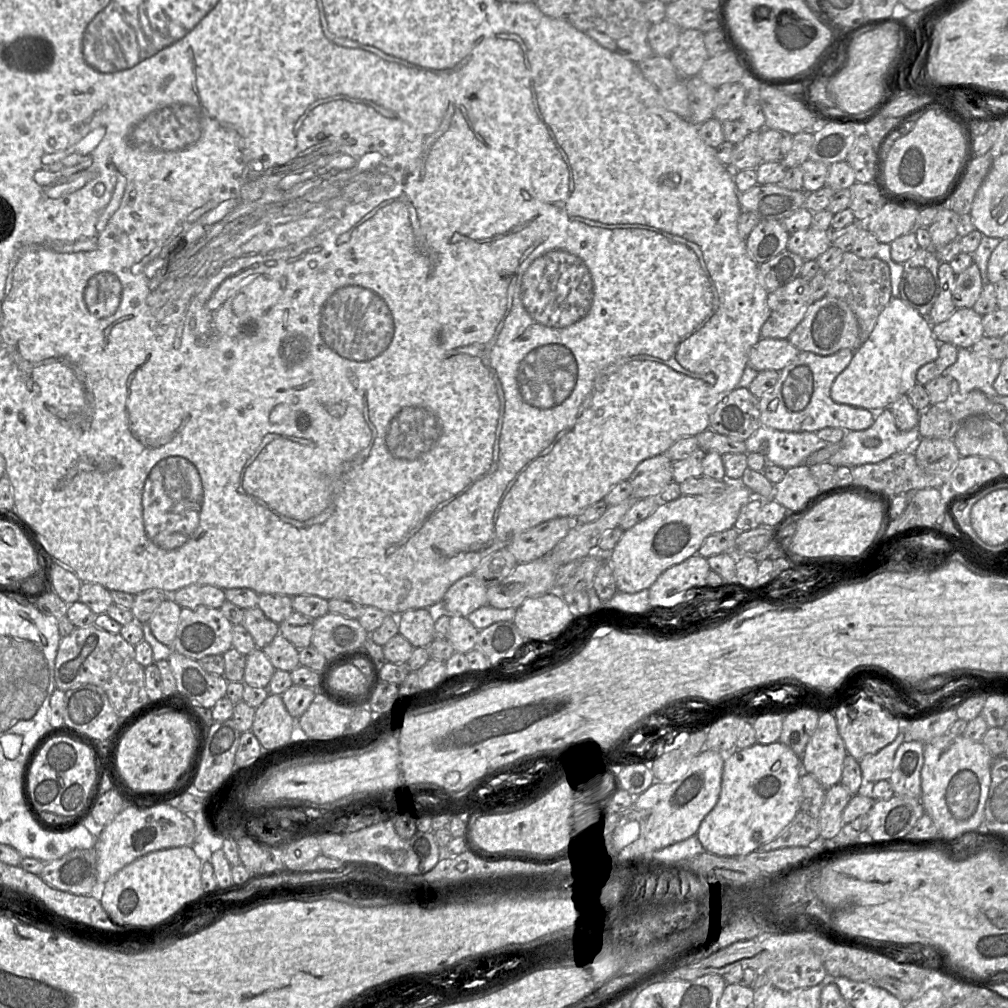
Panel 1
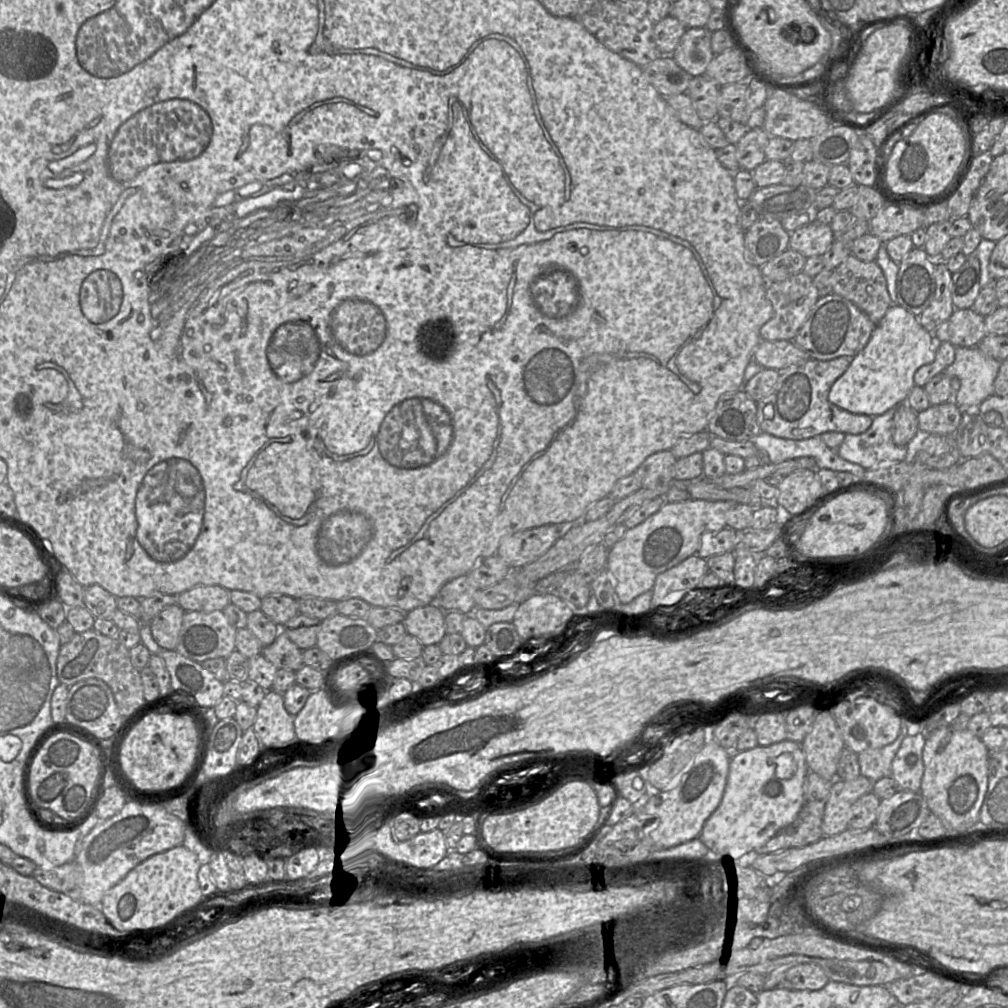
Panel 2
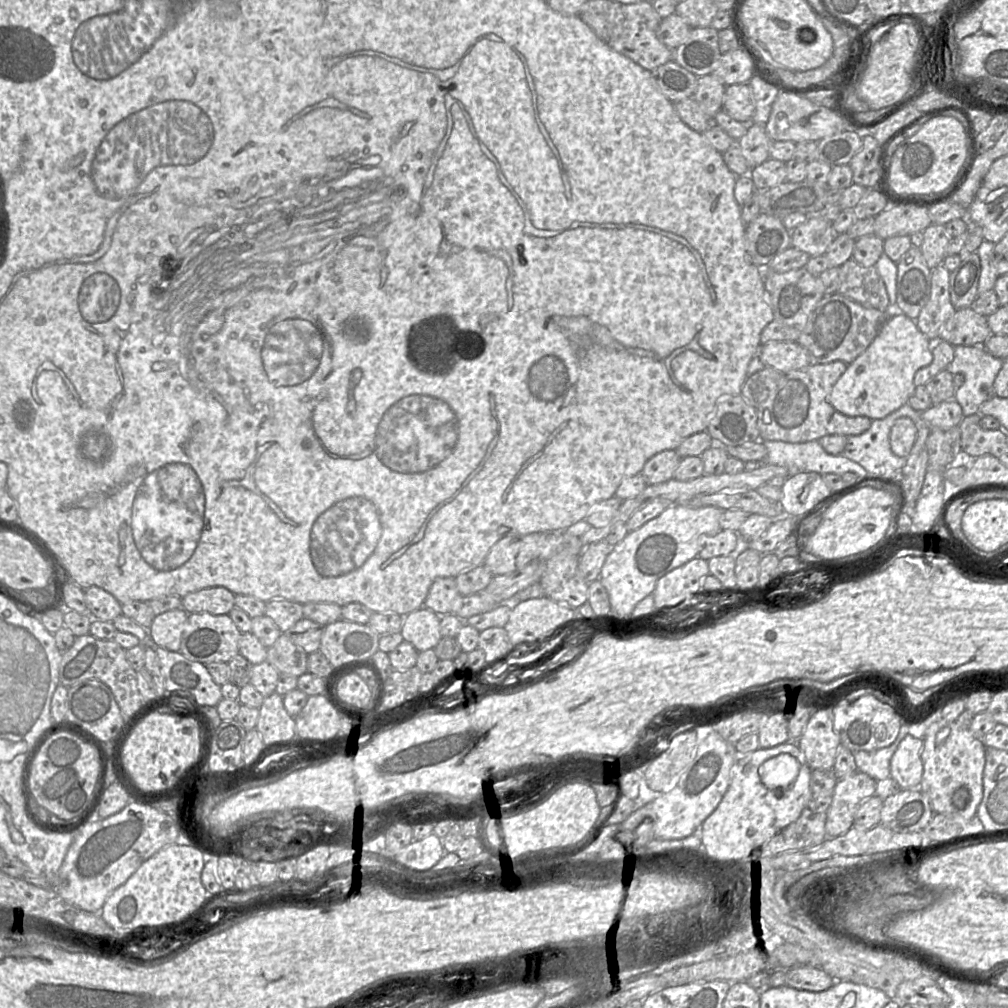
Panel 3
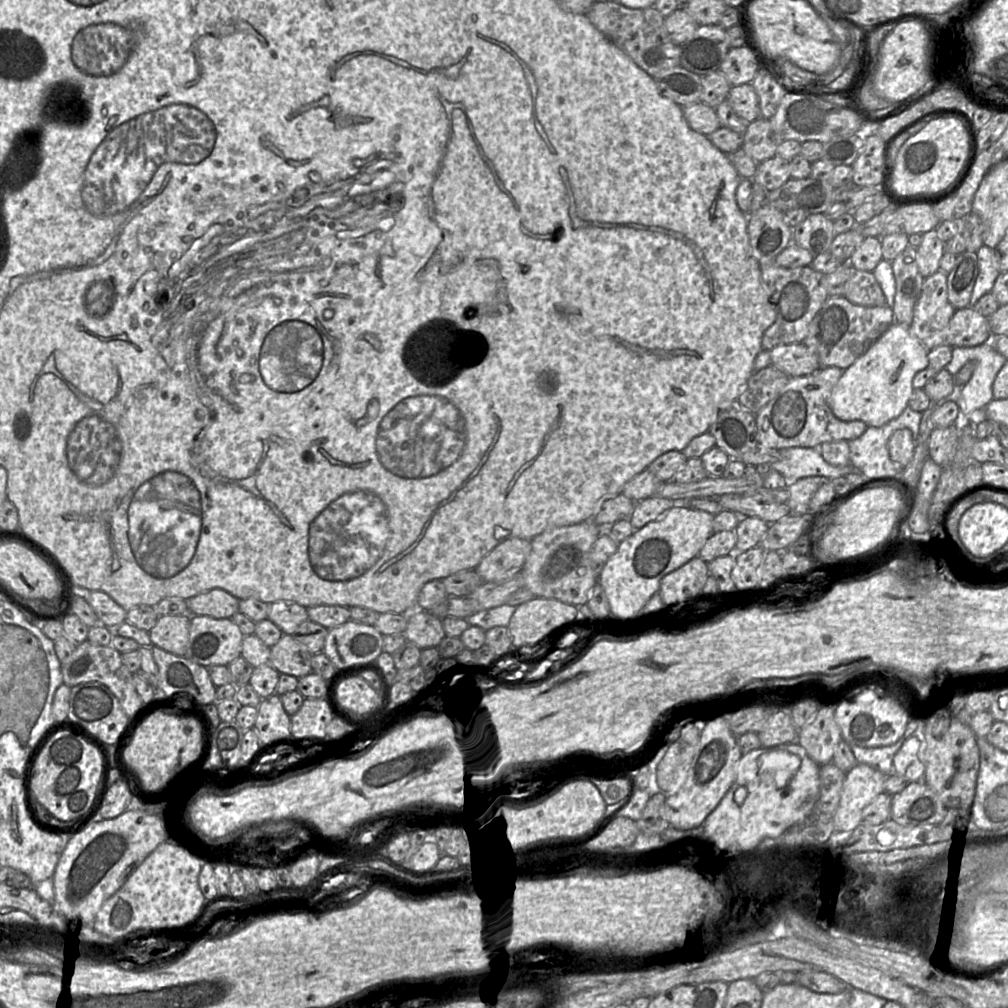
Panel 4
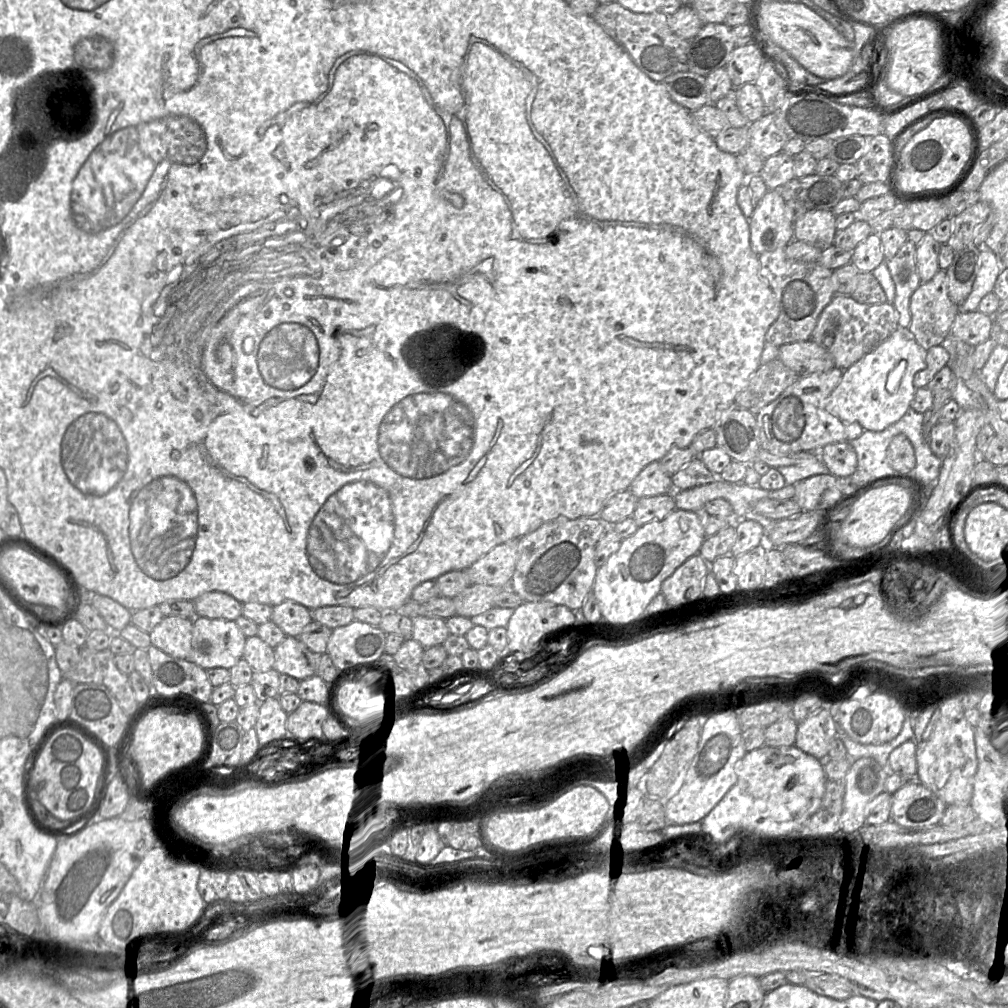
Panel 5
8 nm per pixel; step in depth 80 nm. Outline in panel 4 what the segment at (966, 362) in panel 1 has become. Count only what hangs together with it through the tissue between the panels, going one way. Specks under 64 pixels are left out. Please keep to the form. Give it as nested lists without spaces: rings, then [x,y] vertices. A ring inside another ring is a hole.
[[[991,343],[974,347],[952,347],[952,357],[945,369],[954,376],[968,361],[975,361],[976,368],[970,380],[962,388],[957,388],[957,405],[962,419],[977,419],[977,417],[985,417],[984,408],[994,399],[992,385],[1006,358],[998,353]]]

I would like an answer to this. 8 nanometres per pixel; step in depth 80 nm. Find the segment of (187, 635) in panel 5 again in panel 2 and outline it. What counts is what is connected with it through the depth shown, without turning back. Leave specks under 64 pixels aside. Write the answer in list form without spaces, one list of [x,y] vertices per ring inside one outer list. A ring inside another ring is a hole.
[[[174,604],[164,608],[149,623],[154,641],[163,650],[176,650],[185,611]]]

